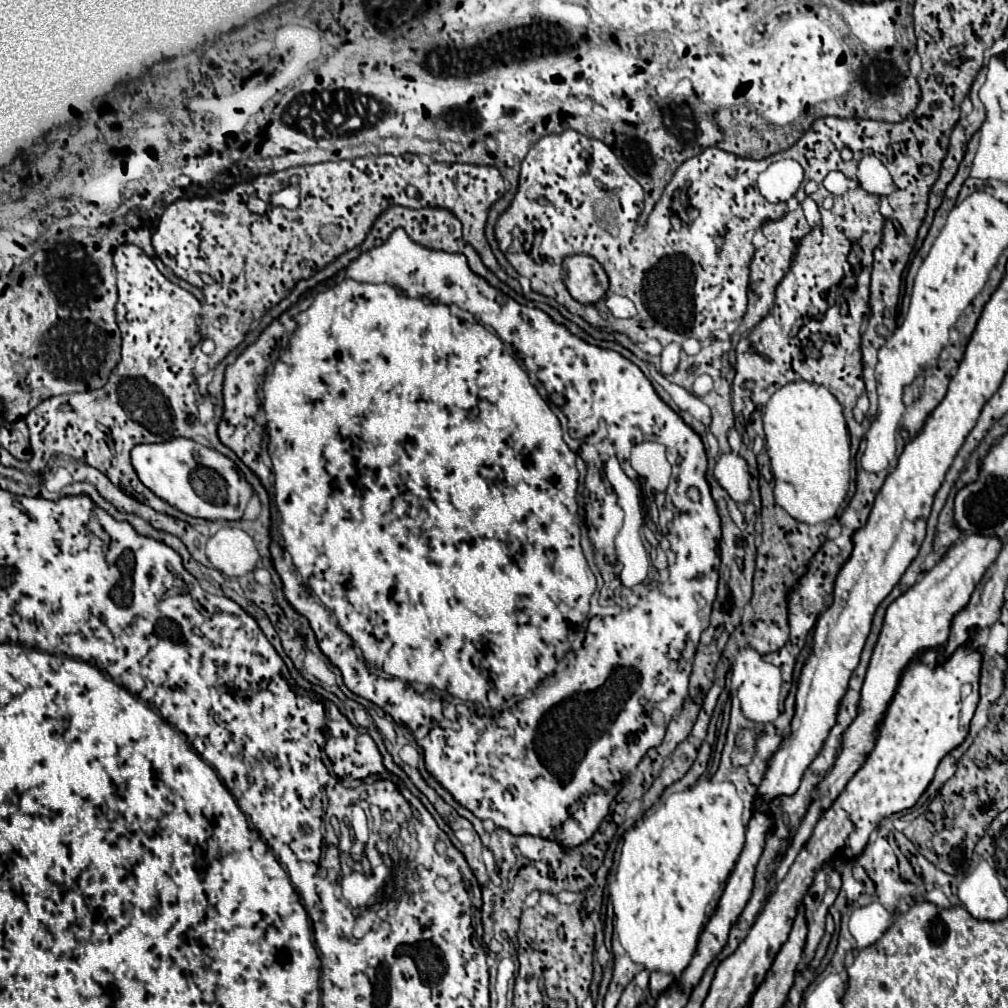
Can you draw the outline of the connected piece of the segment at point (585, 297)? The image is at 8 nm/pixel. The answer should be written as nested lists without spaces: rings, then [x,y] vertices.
[[[586,254],[568,256],[564,260],[566,288],[580,304],[594,304],[604,298],[608,290],[608,276],[598,260]]]

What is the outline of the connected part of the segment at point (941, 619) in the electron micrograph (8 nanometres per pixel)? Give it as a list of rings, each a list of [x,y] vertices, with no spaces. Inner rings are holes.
[[[968,534],[962,536],[944,556],[942,560],[928,572],[924,572],[918,582],[906,590],[902,596],[898,596],[886,610],[884,626],[880,632],[880,638],[874,646],[872,660],[866,672],[866,680],[862,686],[862,700],[860,708],[862,712],[858,718],[850,724],[850,728],[844,732],[842,748],[838,752],[838,758],[832,766],[832,770],[826,774],[826,778],[816,788],[816,798],[822,802],[822,810],[826,810],[836,796],[844,790],[846,782],[854,776],[854,772],[862,766],[870,750],[874,748],[878,724],[896,692],[898,680],[902,670],[926,648],[938,648],[944,646],[950,636],[950,626],[954,616],[968,606],[968,600],[984,576],[984,572],[990,568],[990,564],[996,560],[1004,546],[1004,540],[998,536],[982,536],[982,534]],[[828,790],[828,796],[822,792]]]

